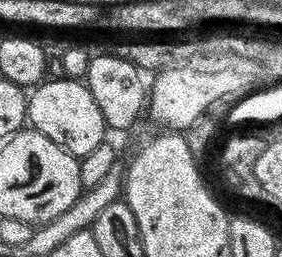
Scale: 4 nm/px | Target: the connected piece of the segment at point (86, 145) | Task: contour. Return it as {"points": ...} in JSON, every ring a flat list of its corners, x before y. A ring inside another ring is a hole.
{"points":[[46,79,32,86,27,97,27,121,51,143,59,143,72,157,83,158,106,140,107,126,86,82,81,79]]}

